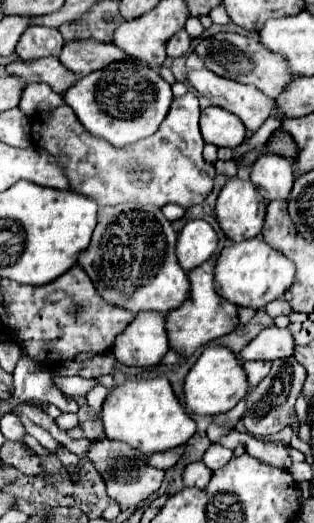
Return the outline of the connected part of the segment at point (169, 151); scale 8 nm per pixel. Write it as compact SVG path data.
M193 92L173 98L167 118L159 130L127 148L113 148L85 132L75 112L63 104L55 110L33 116L31 140L37 148L47 150L63 168L71 190L93 198L99 206L117 206L123 202L135 204L179 204L191 208L203 204L213 188L215 168L203 160L203 138L199 132L199 100Z

